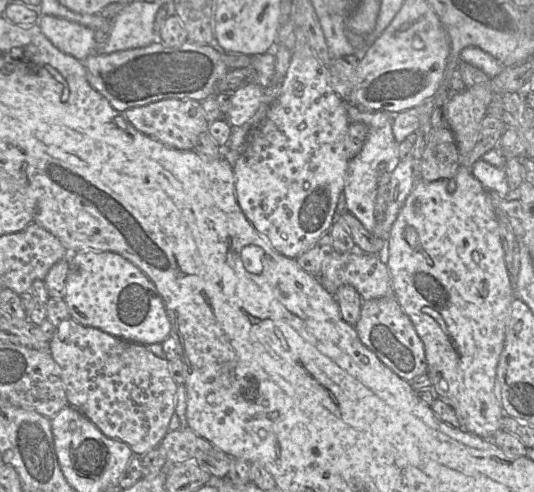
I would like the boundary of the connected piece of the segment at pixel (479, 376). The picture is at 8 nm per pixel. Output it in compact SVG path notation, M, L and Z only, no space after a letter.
M460 166L456 174L451 178L436 181L426 181L423 179L416 181L413 190L406 199L392 226L389 238L387 266L396 298L404 312L411 319L418 336L424 344L428 364L427 375L432 382L432 389L434 389L439 399L442 399L454 409L462 429L484 439L491 440L498 431L502 430L504 411L499 393L497 366L504 348L507 325L512 312L512 301L515 297L514 281L505 263L505 253L500 236L498 217L489 200L488 190L473 175L471 168Z

